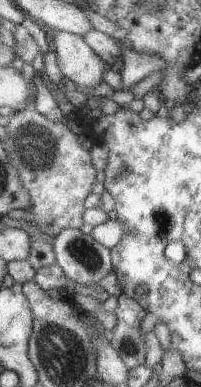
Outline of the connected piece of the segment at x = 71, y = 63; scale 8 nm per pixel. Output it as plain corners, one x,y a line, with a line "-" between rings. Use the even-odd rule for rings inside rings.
53,30
57,66
64,78
69,78
77,89
97,86
108,69
101,58
85,44
79,35
61,30

